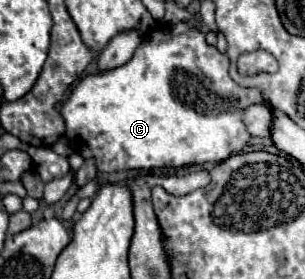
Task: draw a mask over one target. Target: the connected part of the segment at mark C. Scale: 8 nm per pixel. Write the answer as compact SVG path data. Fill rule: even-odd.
M160 27L146 33L146 39L148 41L140 43L128 63L116 69L86 75L72 89L68 101L60 109L72 149L84 159L94 157L98 171L220 163L230 155L240 153L250 139L242 123L242 109L252 103L264 103L262 93L258 89L244 89L230 79L226 55L220 55L216 47L210 47L200 29L174 35L168 27Z

